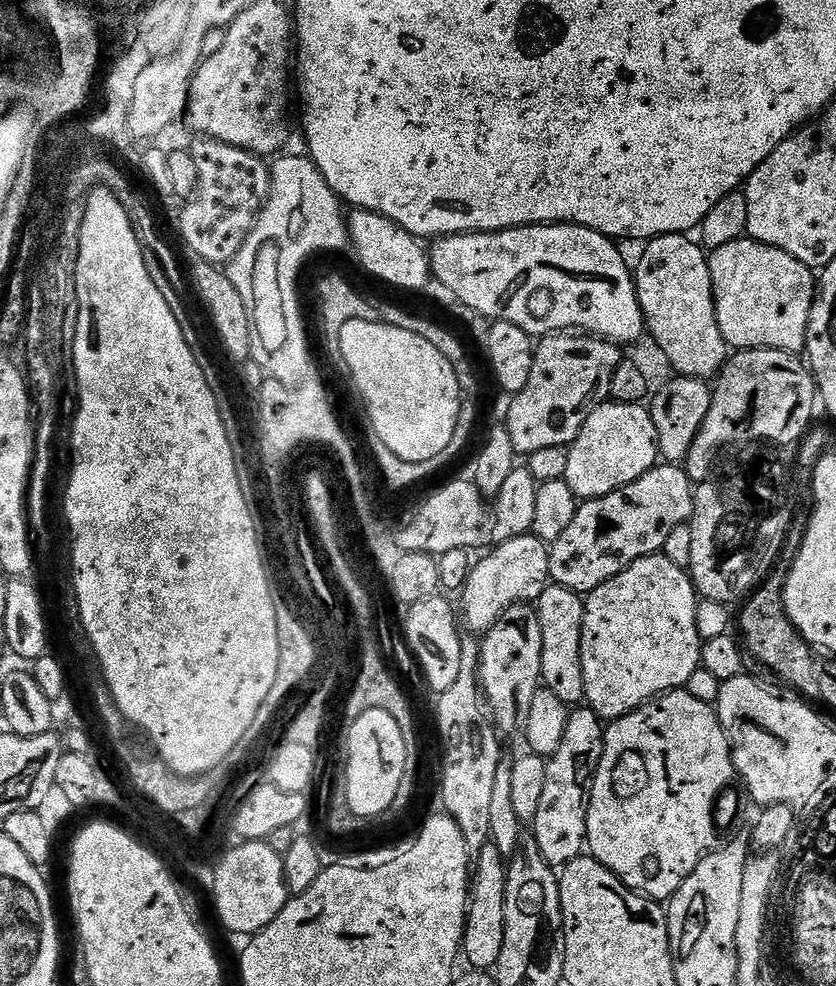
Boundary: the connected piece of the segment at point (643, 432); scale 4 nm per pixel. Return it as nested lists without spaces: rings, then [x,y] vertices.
[[[643,403],[599,404],[586,418],[582,430],[568,448],[570,463],[566,465],[564,480],[574,490],[577,500],[597,500],[625,488],[630,482],[642,478],[658,463],[656,431],[651,411]]]

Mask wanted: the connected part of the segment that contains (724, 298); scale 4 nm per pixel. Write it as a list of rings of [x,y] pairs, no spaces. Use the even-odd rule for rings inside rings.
[[[751,238],[711,249],[708,265],[718,326],[729,349],[777,348],[796,354],[805,347],[812,301],[818,291],[813,269]]]

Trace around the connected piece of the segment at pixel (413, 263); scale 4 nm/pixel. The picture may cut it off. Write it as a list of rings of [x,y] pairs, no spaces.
[[[353,211],[346,223],[351,247],[356,247],[356,256],[370,275],[377,276],[396,288],[424,290],[427,287],[430,281],[430,256],[417,237],[376,212]]]

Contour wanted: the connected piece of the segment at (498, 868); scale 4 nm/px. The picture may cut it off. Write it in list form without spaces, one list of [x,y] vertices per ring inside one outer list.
[[[489,842],[474,860],[474,875],[470,880],[468,920],[464,924],[462,956],[476,970],[495,969],[502,954],[502,942],[506,938],[506,860],[500,856],[498,846]]]

